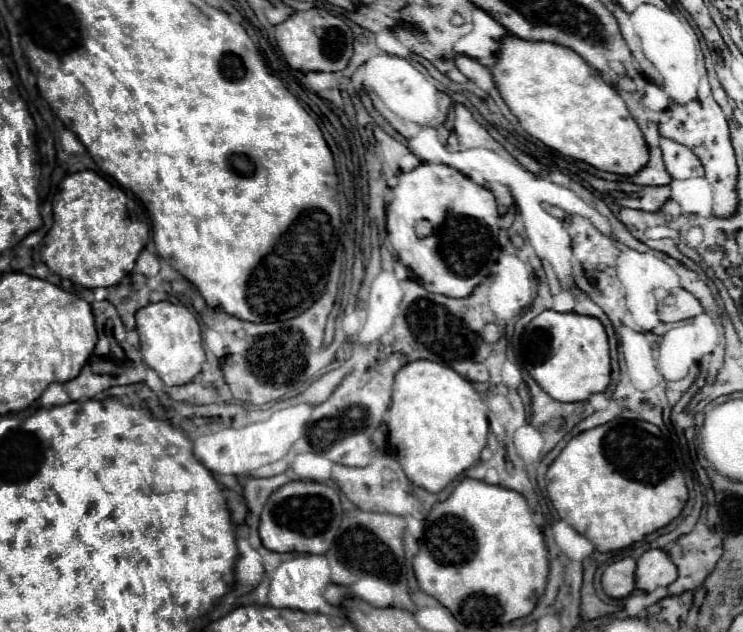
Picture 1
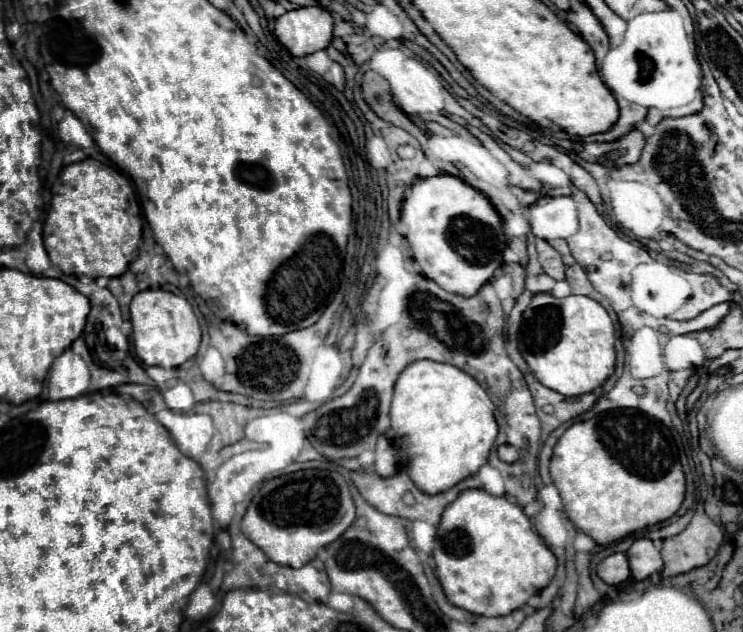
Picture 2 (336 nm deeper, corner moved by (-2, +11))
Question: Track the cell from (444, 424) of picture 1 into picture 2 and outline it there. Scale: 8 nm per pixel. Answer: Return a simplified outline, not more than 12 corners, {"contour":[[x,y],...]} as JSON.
{"contour":[[411,362],[389,438],[419,490],[487,462],[493,402],[457,366]]}

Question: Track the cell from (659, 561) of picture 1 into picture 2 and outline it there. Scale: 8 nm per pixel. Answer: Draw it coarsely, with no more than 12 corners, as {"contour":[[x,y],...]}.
{"contour":[[649,538],[627,550],[631,574],[645,580],[663,570],[663,558]]}

